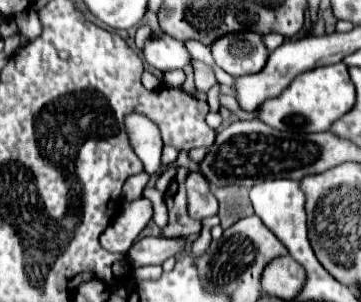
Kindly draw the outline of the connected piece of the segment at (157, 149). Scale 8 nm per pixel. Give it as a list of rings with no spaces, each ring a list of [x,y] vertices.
[[[129,113],[125,125],[131,147],[135,155],[143,161],[145,171],[157,171],[161,167],[161,149],[163,149],[159,127],[155,127],[155,123],[151,123],[145,115],[141,117],[139,113]]]

